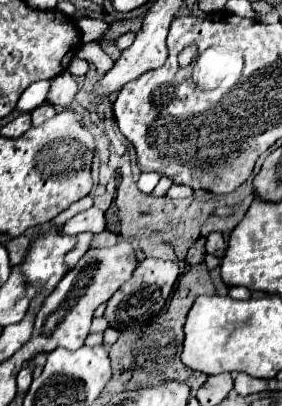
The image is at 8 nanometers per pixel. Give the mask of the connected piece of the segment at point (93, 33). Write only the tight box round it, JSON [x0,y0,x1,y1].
[76,16,108,44]

